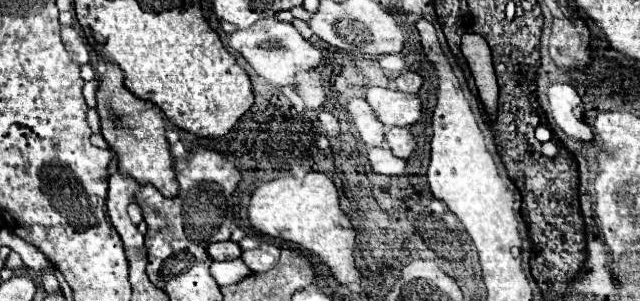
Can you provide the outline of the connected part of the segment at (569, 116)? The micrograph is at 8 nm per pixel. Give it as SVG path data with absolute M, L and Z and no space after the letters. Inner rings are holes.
M555 83L549 87L547 95L549 95L553 119L565 131L565 135L583 143L591 143L593 131L585 123L585 107L577 91L571 85Z

